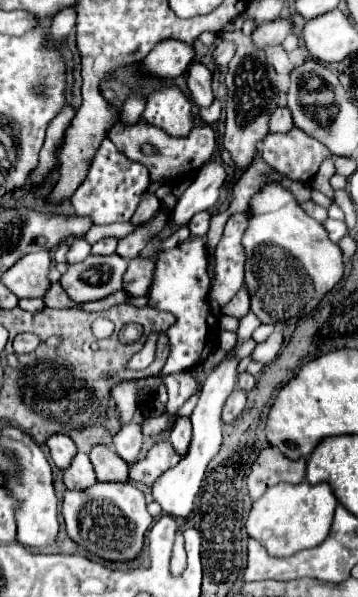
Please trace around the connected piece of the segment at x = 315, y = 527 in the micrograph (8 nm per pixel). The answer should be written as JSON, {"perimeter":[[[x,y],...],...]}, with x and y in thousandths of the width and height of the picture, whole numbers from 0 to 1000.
{"perimeter":[[[913,807],[897,811],[774,811],[757,814],[723,838],[707,841],[707,851],[690,864],[690,891],[701,901],[729,908],[751,928],[763,931],[813,931],[835,921],[874,918],[897,911],[925,884],[930,854],[941,848],[941,834],[925,824]]]}

